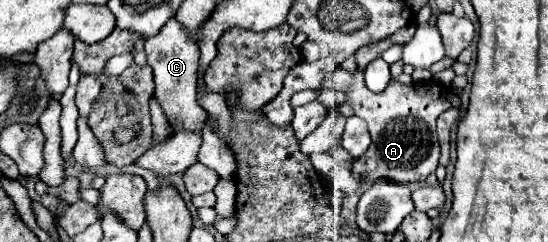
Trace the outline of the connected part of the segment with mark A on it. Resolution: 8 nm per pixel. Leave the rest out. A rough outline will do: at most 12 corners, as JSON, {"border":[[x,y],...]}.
{"border":[[354,72],[348,104],[370,148],[360,184],[424,182],[438,166],[436,118],[460,106],[436,82],[370,92]]}

